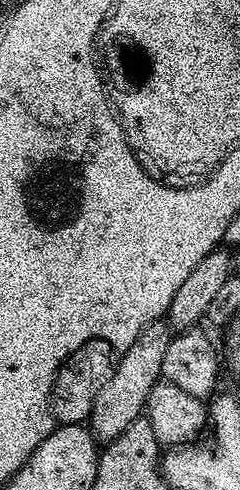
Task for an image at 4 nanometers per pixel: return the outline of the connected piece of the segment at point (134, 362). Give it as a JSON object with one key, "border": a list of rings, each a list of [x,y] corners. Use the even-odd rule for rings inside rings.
{"border":[[[159,320],[148,324],[132,340],[128,349],[121,351],[120,361],[115,369],[115,375],[98,390],[88,419],[89,429],[95,439],[103,443],[111,442],[128,424],[143,417],[146,404],[150,400],[150,390],[162,378],[164,354],[168,351],[172,327],[166,320]]]}

